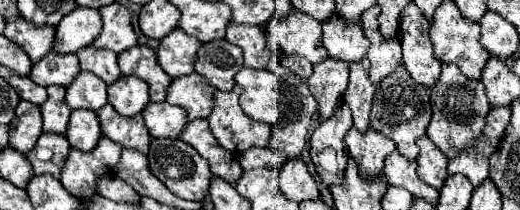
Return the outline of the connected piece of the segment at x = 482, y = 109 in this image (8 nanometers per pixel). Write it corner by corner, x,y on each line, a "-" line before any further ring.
443,64
441,76
429,88
429,94
431,94
433,118
427,128
427,136
447,158
455,158
463,148
471,146
483,134
485,116
491,110
485,96
485,86
481,84
481,80
467,78
455,64

